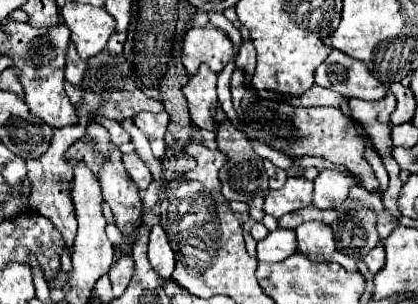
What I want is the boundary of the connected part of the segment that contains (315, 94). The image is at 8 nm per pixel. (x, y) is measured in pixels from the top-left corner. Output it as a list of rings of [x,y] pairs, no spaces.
[[[312,86],[302,98],[282,98],[282,100],[290,102],[292,106],[336,106],[338,108],[344,96],[322,86]]]

